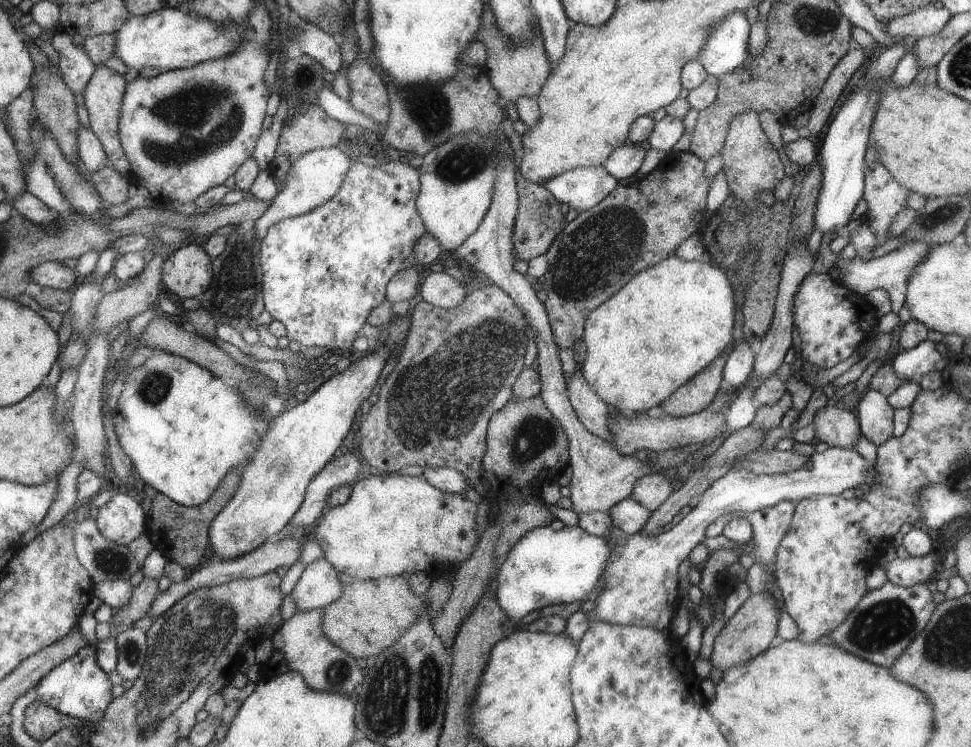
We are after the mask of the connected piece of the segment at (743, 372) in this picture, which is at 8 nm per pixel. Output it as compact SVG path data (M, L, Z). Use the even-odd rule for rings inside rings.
M743 339L733 342L733 350L727 355L722 368L722 379L735 386L745 385L752 371L754 354L752 346Z

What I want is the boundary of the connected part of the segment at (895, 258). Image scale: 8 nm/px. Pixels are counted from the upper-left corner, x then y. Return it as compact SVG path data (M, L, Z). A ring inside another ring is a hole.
M905 241L897 249L894 249L887 254L871 258L864 261L855 255L852 259L844 261L840 254L836 254L835 263L828 269L827 274L834 276L836 281L847 287L853 292L865 295L873 289L883 289L888 294L888 307L890 312L897 313L904 303L906 295L906 282L914 268L927 256L927 253L932 249L932 246L921 241Z

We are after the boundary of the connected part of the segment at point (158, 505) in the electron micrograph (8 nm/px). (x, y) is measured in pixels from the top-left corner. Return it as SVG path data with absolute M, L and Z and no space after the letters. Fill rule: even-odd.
M236 469L226 474L219 483L219 488L211 498L201 506L186 507L175 502L170 496L157 493L152 499L152 507L148 515L149 536L154 545L161 550L170 561L178 563L182 568L193 568L205 556L207 546L211 542L210 528L219 511L230 502L230 498L241 482L240 470Z

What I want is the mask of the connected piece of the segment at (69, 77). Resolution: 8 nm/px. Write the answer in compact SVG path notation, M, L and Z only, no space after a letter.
M57 32L50 40L50 45L59 54L57 65L73 92L84 94L85 85L96 71L96 64L86 48L73 42L70 33Z

